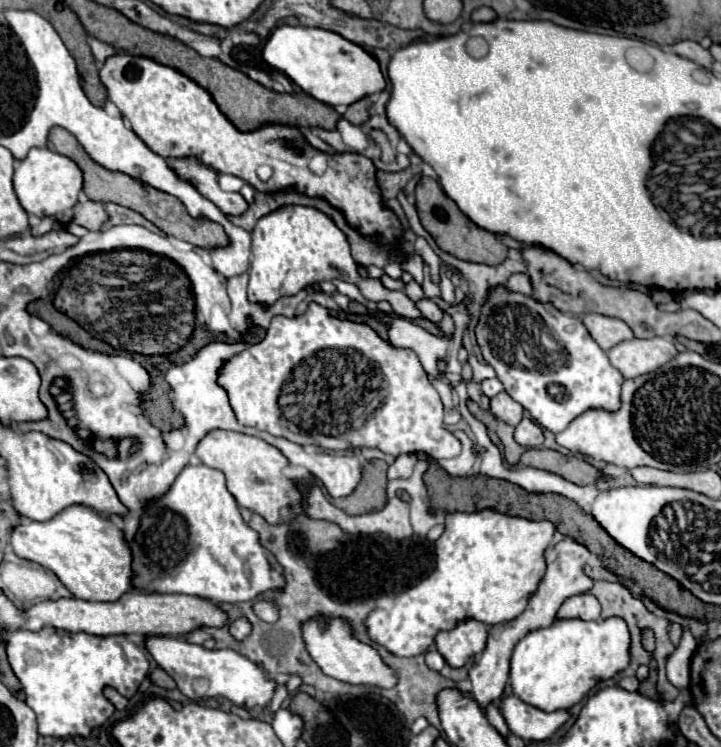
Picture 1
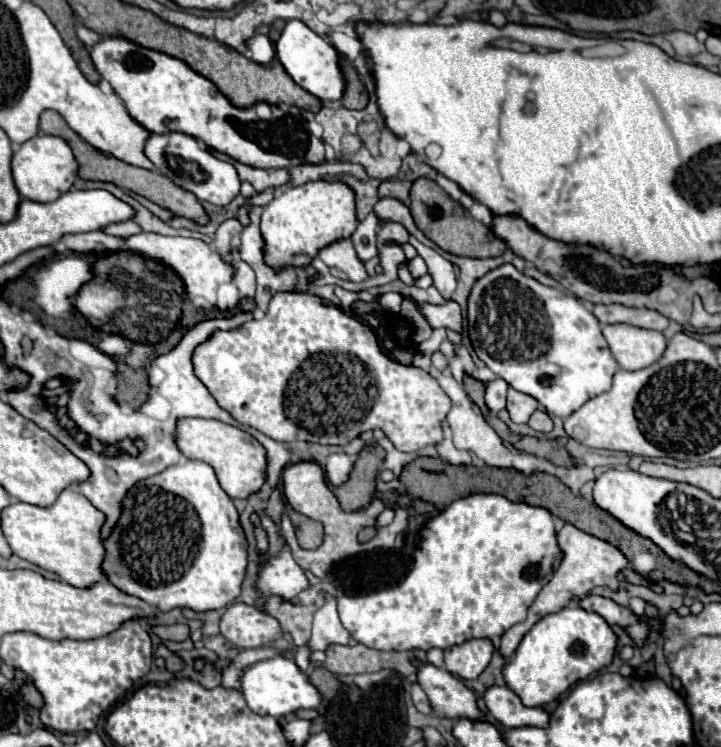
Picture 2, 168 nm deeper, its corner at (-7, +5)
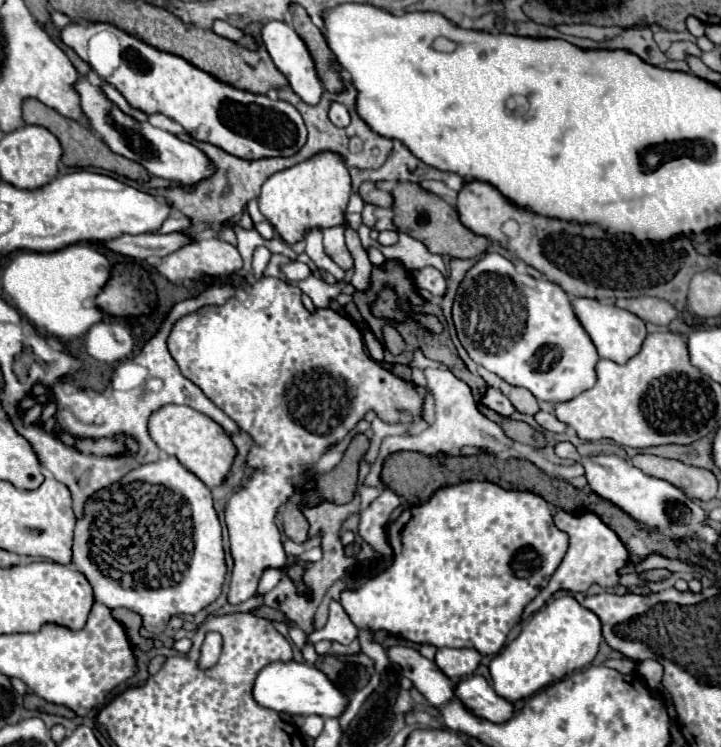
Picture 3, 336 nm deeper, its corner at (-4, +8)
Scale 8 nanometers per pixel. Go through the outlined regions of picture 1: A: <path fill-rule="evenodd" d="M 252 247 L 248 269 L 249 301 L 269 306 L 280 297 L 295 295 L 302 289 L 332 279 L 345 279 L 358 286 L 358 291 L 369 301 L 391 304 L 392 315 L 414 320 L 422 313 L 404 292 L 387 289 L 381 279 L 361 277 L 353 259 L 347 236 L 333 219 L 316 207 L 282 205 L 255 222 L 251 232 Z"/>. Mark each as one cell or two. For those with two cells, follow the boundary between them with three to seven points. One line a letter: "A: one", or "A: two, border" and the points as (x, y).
A: one

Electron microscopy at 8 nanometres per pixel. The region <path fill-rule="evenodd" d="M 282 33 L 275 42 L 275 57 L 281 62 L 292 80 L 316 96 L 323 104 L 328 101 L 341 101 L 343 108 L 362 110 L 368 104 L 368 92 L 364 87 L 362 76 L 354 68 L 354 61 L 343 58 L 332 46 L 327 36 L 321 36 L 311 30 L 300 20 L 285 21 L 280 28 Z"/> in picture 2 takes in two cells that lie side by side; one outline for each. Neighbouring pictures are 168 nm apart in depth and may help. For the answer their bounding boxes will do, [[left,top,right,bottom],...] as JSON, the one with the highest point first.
[[274,19,346,104],[340,57,368,110]]

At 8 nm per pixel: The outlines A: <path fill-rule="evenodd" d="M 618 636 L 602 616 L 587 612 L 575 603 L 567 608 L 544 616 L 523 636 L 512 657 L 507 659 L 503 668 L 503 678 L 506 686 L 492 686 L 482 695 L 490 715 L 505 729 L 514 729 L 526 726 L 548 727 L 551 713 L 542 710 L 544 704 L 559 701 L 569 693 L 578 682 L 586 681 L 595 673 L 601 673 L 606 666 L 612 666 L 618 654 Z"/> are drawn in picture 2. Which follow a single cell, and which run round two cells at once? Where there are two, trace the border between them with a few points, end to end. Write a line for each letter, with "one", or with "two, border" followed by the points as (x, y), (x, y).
A: two, border (506, 685), (525, 705), (540, 707)

